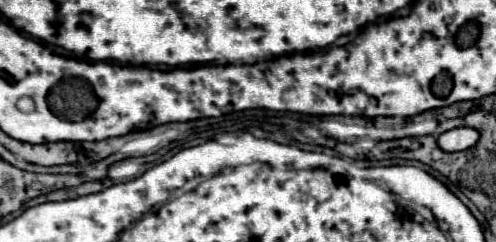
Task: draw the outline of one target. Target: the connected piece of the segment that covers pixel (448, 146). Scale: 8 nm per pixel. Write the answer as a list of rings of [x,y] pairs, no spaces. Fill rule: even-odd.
[[[453,128],[447,130],[439,136],[439,148],[443,148],[443,152],[461,152],[471,148],[475,142],[479,140],[479,132],[473,128]]]

